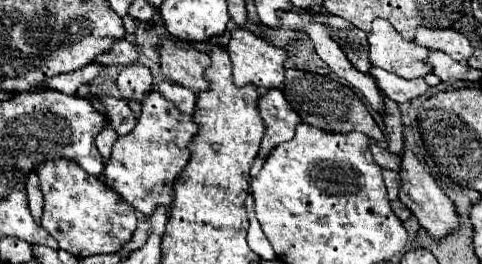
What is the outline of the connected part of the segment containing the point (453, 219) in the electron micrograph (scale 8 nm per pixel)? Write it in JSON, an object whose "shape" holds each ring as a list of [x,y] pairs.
{"shape":[[[405,148],[403,150],[403,162],[401,162],[401,186],[399,186],[399,200],[411,210],[411,214],[419,220],[419,224],[437,240],[447,236],[457,228],[457,214],[453,202],[445,196],[445,192],[439,188],[439,184],[433,180],[433,176],[419,164],[415,154]]]}

